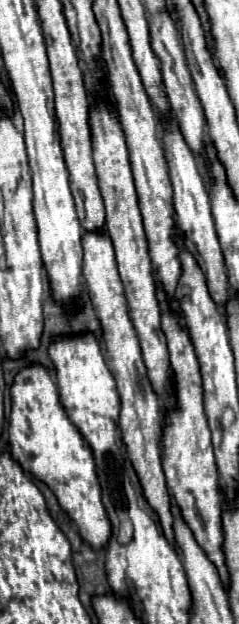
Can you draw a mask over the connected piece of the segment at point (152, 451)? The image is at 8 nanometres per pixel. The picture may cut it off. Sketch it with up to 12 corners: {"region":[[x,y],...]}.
{"region":[[107,232],[83,236],[83,276],[121,396],[129,460],[169,544],[163,416],[145,378]]}

